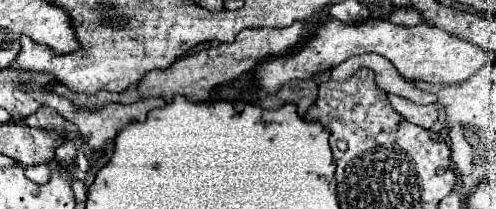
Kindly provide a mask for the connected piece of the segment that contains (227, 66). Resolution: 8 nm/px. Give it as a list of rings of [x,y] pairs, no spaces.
[[[293,22],[287,28],[245,28],[243,32],[237,34],[235,42],[231,44],[223,44],[223,46],[215,46],[209,50],[199,50],[197,54],[179,58],[175,64],[171,64],[167,70],[155,70],[145,74],[145,78],[139,84],[129,86],[125,92],[121,94],[111,94],[111,92],[99,92],[95,96],[85,96],[85,94],[77,94],[71,92],[69,88],[65,88],[59,82],[51,84],[51,90],[57,92],[59,96],[65,96],[73,102],[73,106],[83,108],[83,110],[99,110],[99,106],[105,106],[109,102],[119,102],[119,104],[133,104],[139,100],[147,100],[147,98],[163,98],[165,102],[171,102],[173,96],[187,96],[195,102],[205,102],[211,96],[211,90],[223,82],[235,80],[237,76],[241,76],[243,72],[249,72],[263,56],[273,54],[279,56],[285,50],[293,48],[303,34],[305,24],[303,22]]]

